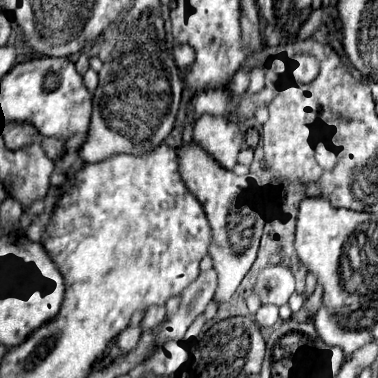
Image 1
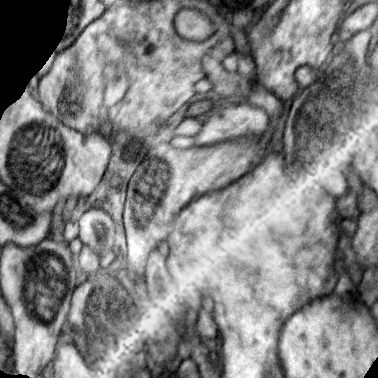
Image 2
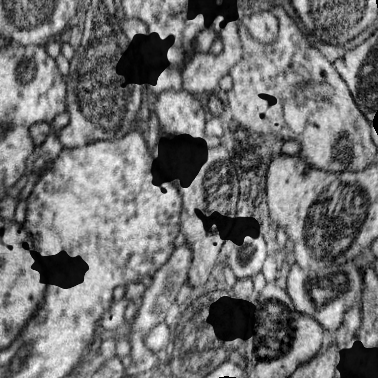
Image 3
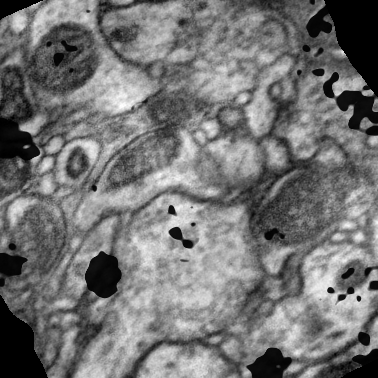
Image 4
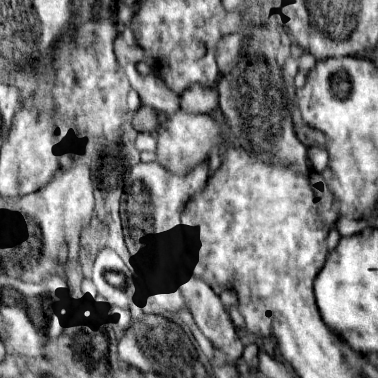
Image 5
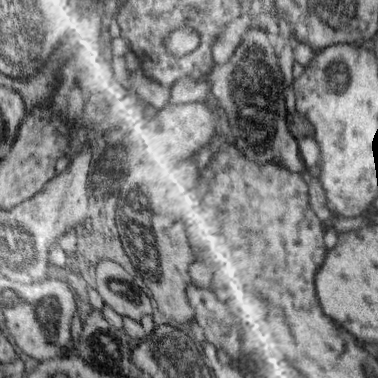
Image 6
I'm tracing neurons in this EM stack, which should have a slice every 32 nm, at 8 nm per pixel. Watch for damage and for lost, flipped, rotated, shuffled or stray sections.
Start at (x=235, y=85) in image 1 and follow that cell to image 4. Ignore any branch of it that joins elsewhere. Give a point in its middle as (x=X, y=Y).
(x=288, y=86)

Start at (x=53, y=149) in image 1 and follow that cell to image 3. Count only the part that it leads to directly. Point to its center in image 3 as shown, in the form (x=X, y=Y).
(x=38, y=133)

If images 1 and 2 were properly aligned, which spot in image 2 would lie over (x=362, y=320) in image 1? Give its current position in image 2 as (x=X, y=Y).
(x=7, y=209)

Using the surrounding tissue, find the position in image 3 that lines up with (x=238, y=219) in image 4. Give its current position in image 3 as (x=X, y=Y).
(x=128, y=150)

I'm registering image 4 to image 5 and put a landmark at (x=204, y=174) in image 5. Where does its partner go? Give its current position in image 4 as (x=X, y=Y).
(x=209, y=195)

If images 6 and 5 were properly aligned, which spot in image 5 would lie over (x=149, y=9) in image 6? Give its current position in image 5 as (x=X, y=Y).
(x=161, y=16)

